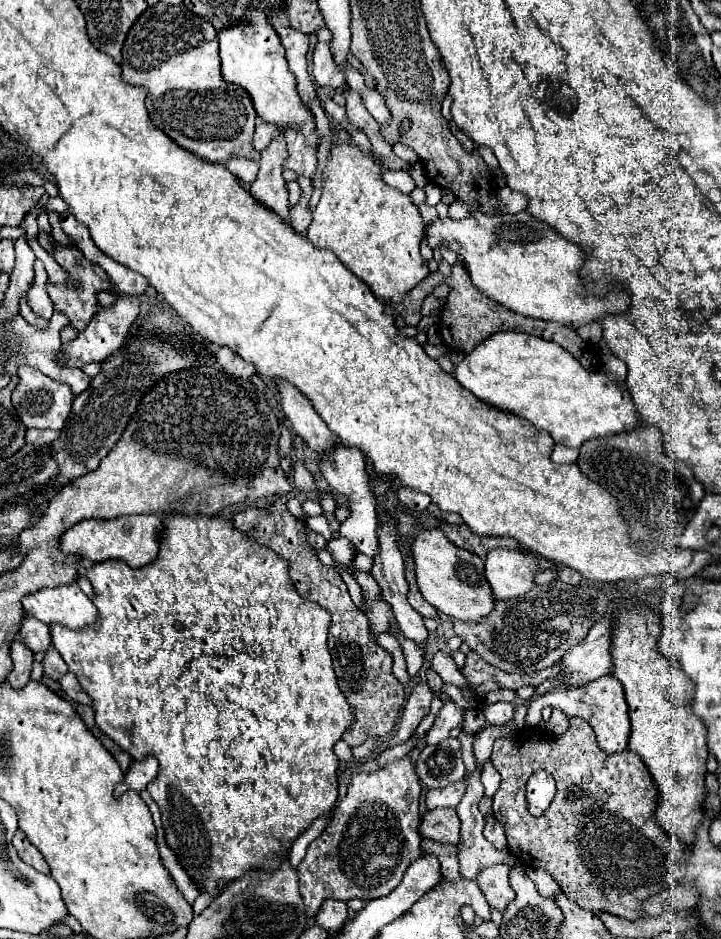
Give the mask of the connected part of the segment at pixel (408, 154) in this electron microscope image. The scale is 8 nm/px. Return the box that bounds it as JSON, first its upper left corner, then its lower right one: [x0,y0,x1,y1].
[393,142,419,164]

